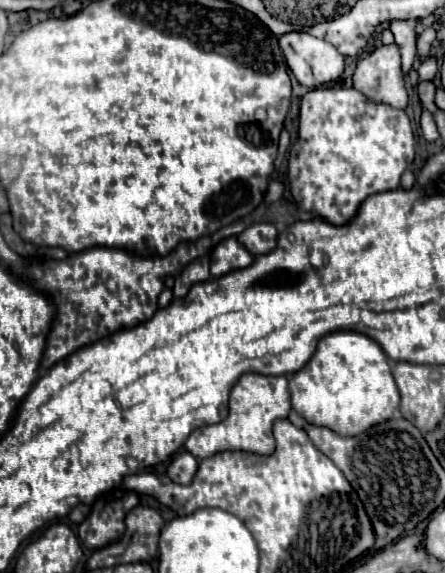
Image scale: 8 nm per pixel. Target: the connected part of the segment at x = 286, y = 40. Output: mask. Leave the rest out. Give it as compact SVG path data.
M292 31L278 43L290 71L308 89L336 81L344 71L344 57L324 39Z

